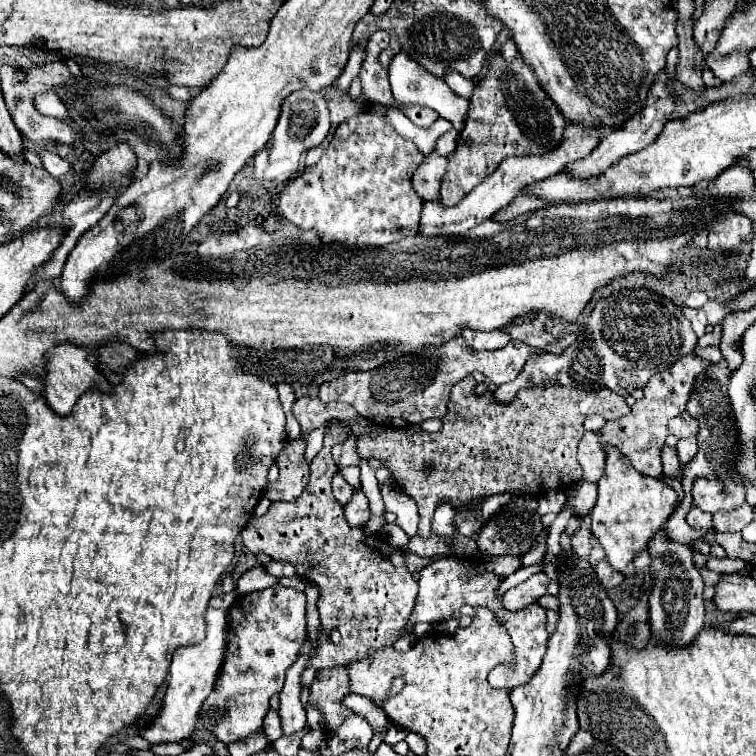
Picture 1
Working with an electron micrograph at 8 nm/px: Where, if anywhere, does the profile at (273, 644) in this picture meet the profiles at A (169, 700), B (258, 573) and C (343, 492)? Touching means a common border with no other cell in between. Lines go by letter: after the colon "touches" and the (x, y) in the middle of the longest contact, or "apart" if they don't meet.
A: touches (222, 660)
B: touches (257, 590)
C: apart

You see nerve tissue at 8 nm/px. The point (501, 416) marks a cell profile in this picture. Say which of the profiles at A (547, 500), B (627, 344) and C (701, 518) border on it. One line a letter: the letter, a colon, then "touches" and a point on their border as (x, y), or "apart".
A: touches (554, 490)
B: touches (556, 384)
C: apart

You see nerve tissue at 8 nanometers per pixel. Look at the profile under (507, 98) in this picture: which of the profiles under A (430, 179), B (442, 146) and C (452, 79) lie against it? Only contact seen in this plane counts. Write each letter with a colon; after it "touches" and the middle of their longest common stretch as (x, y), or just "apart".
A: touches (442, 177)
B: touches (456, 146)
C: touches (473, 89)

